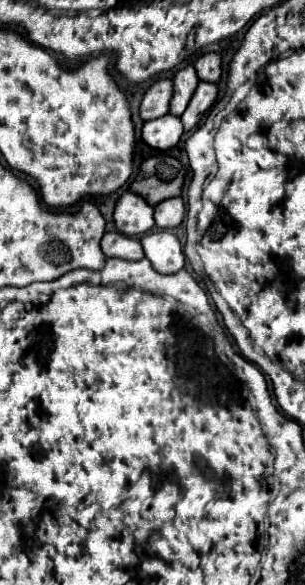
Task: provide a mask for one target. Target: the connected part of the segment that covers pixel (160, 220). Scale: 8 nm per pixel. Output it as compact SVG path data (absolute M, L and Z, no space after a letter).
M171 197L167 201L161 201L159 205L155 205L155 225L161 229L171 229L177 227L183 221L185 215L185 205L181 201L181 197Z

